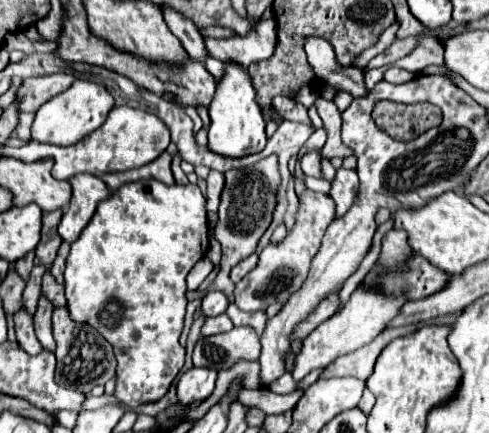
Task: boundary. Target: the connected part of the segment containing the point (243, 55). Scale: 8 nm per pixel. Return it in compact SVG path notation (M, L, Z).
M274 18L262 20L254 26L246 36L234 38L214 39L206 38L205 47L210 56L222 62L238 62L240 66L248 68L256 60L270 58L276 46L276 26Z

